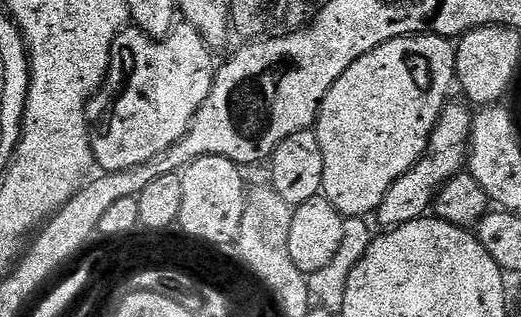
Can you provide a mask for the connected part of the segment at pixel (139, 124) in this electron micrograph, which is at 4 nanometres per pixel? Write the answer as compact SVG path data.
M186 23L172 25L170 33L158 39L142 33L140 29L125 27L115 36L111 51L118 64L119 61L123 64L123 77L127 80L127 86L116 99L107 126L91 139L94 164L100 165L98 168L104 173L129 171L129 167L149 163L153 155L167 151L177 139L183 137L193 115L209 95L217 68L217 61L211 58L212 50L203 42L203 36Z

